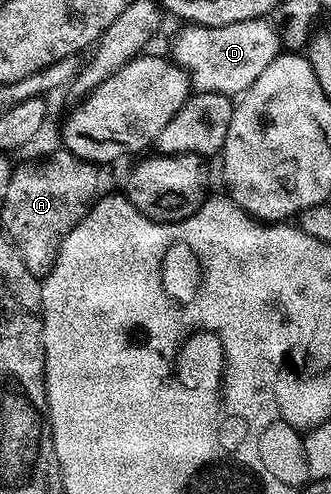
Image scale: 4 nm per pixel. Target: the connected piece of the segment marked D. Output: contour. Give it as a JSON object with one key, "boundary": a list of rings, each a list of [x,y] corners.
{"boundary":[[[257,17],[240,23],[228,23],[220,27],[186,23],[181,26],[174,41],[173,60],[189,74],[193,88],[199,93],[225,93],[241,95],[256,75],[272,63],[280,52],[278,31],[269,20]]]}

